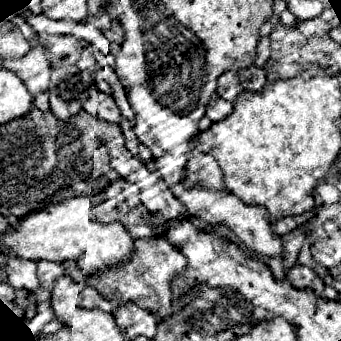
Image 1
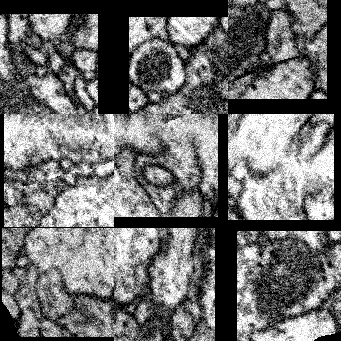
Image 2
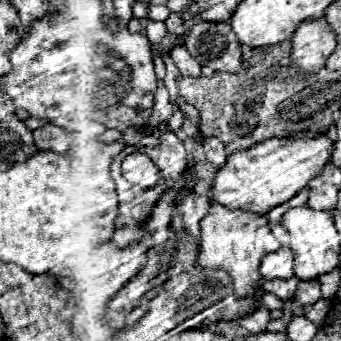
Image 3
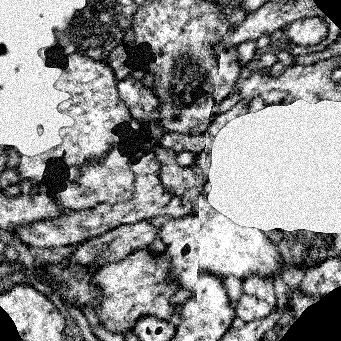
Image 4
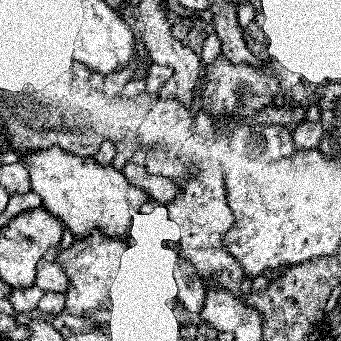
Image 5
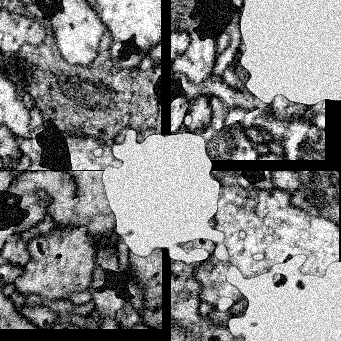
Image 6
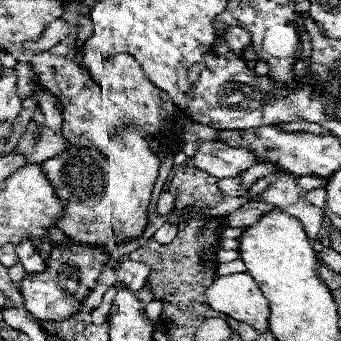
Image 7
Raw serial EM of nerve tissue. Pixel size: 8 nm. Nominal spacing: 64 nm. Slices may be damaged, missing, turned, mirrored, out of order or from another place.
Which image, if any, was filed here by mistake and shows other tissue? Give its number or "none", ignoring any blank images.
none

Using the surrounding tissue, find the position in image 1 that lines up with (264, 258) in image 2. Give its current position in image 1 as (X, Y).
(210, 283)

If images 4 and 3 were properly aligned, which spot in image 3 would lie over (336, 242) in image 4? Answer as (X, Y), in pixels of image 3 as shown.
(335, 85)

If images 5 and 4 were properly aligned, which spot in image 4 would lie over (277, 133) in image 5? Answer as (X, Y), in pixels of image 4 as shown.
(138, 82)

